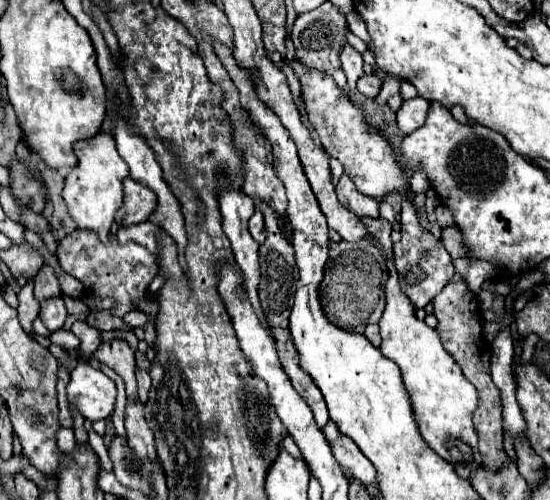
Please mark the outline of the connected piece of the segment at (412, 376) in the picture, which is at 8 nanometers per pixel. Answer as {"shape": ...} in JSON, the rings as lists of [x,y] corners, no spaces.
{"shape":[[[388,259],[388,283],[384,287],[386,293],[386,309],[380,319],[380,351],[384,357],[392,359],[402,373],[404,387],[408,391],[414,421],[422,439],[448,463],[454,465],[456,473],[464,479],[470,479],[470,473],[482,465],[478,451],[478,435],[472,427],[472,413],[476,409],[476,389],[462,375],[462,369],[452,359],[452,355],[442,347],[442,341],[434,329],[430,329],[424,321],[416,317],[414,303],[408,295],[402,293],[398,285],[398,273],[394,261]]]}

